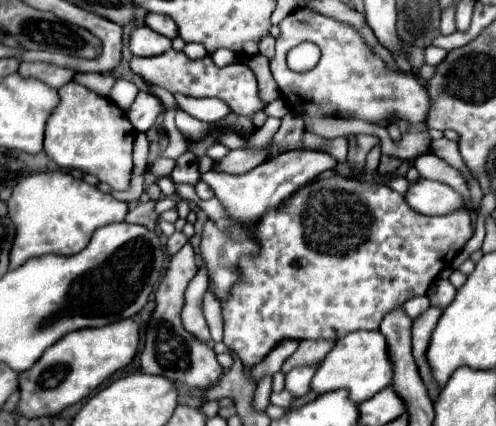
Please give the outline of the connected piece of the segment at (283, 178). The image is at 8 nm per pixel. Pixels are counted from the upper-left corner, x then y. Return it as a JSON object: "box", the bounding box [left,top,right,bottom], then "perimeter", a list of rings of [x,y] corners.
{"box":[200,150,336,300],"perimeter":[[[304,150],[304,152],[286,152],[284,156],[276,156],[272,160],[262,162],[254,170],[232,176],[224,172],[204,172],[200,176],[202,182],[206,182],[216,198],[222,202],[228,220],[232,222],[230,232],[220,232],[218,226],[212,220],[206,220],[204,224],[204,234],[202,234],[202,244],[200,244],[200,254],[206,264],[206,272],[210,278],[210,290],[218,300],[228,300],[232,286],[240,280],[240,270],[238,270],[238,260],[244,254],[256,256],[260,252],[260,244],[254,238],[252,230],[260,222],[260,218],[268,212],[274,210],[284,198],[288,198],[294,190],[298,190],[302,184],[312,180],[324,170],[336,168],[336,160],[326,154],[326,152],[316,152],[316,150]]]}

